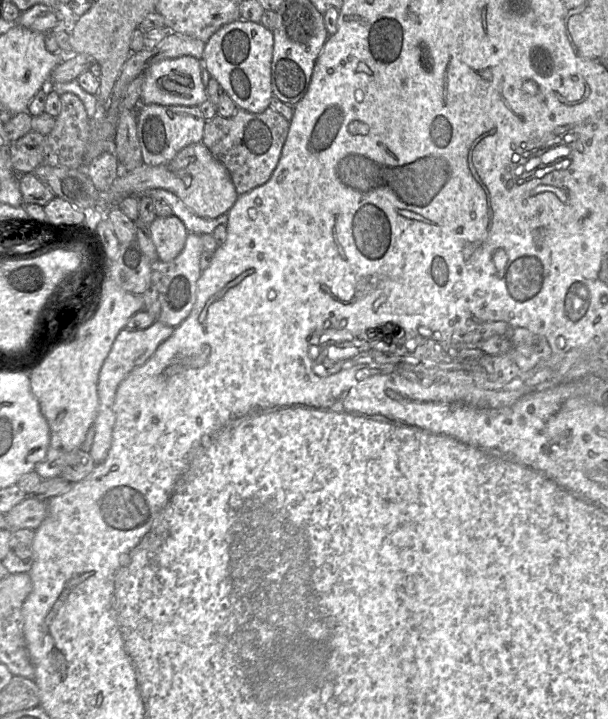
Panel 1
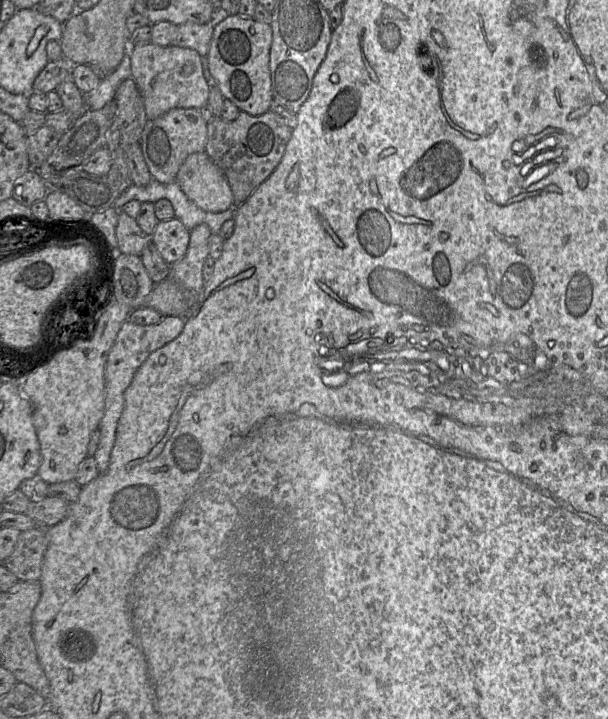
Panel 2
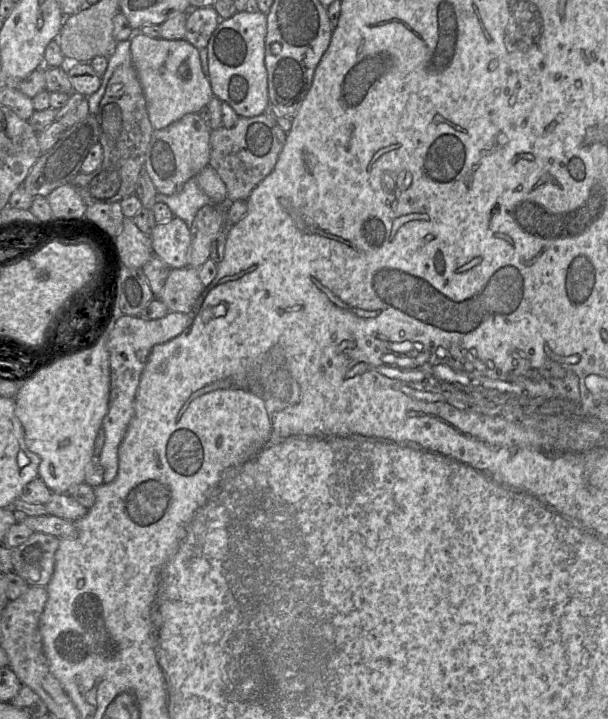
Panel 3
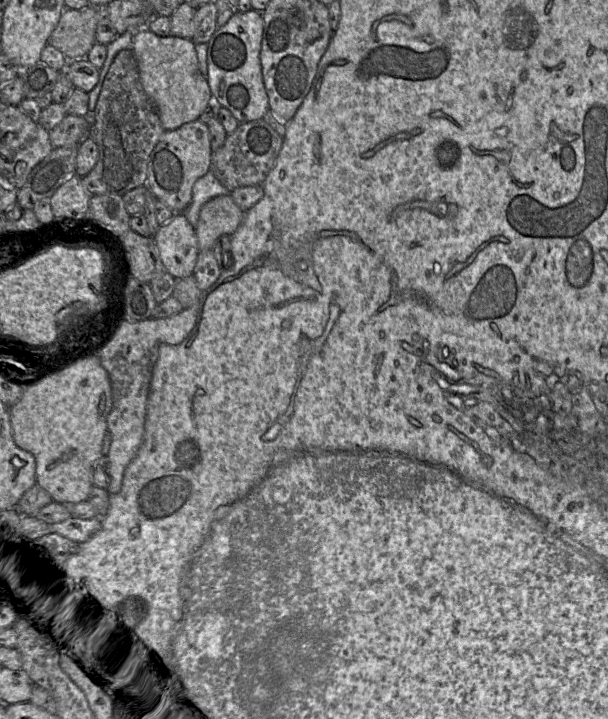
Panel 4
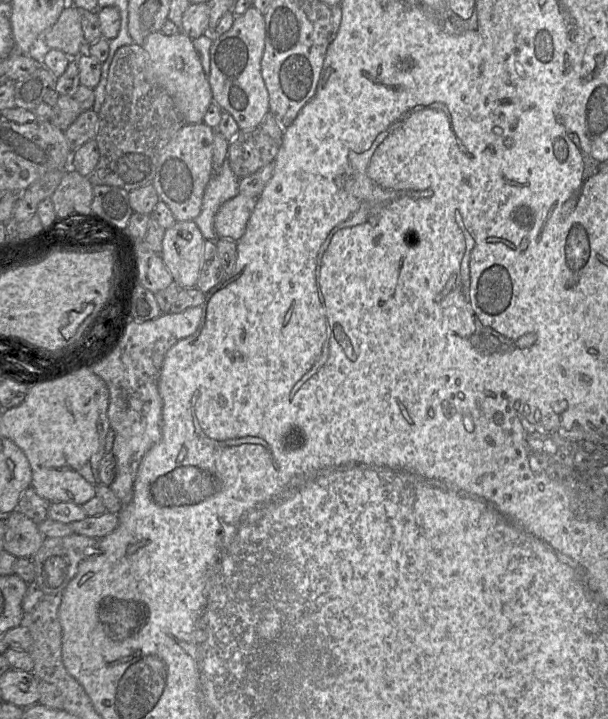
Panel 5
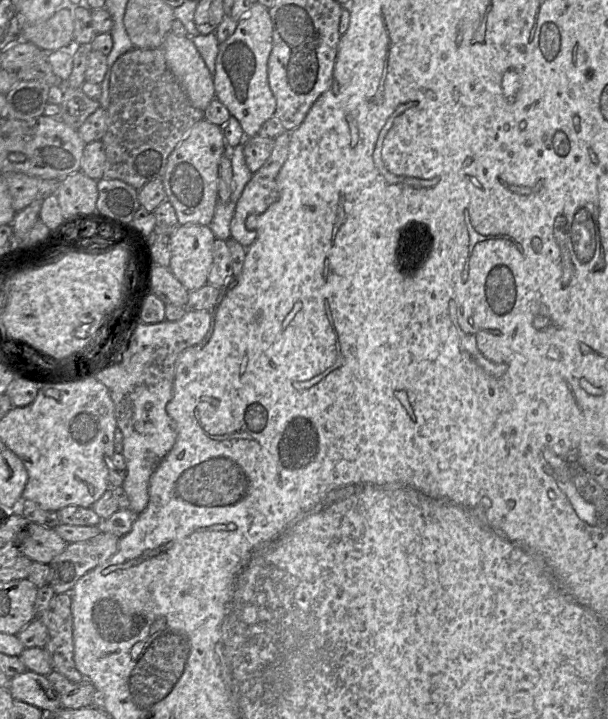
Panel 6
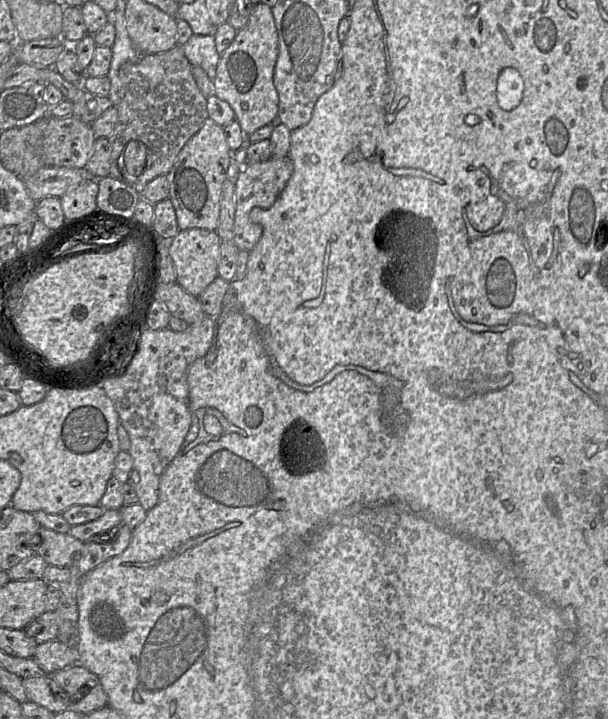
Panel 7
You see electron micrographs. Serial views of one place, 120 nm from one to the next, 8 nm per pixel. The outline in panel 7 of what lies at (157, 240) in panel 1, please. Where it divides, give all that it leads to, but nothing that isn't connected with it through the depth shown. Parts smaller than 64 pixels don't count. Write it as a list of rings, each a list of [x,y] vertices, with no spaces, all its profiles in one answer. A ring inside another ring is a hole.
[[[192,228],[180,230],[172,239],[170,256],[173,260],[176,283],[186,292],[198,297],[218,277],[221,239],[214,230]]]

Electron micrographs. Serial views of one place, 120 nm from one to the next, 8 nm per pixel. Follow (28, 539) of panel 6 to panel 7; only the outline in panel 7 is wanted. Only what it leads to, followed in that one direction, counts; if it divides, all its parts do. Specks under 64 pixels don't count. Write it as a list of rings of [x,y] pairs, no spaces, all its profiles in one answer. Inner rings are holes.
[[[41,526],[38,534],[41,544],[36,555],[41,556],[48,565],[56,567],[69,567],[84,544],[69,533],[59,533]]]

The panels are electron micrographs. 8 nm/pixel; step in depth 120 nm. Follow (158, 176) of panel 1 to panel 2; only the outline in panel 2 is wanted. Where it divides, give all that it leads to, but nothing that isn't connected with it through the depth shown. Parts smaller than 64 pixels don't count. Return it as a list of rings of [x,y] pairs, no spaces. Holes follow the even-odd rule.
[[[190,154],[181,165],[176,182],[186,196],[208,212],[222,212],[234,207],[231,187],[223,171],[208,154]]]

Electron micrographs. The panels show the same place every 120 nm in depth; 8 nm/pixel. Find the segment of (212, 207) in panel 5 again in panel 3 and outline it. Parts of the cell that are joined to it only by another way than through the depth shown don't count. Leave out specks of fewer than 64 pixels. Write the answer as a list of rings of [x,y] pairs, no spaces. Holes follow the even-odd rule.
[[[195,177],[190,178],[182,190],[174,195],[164,195],[157,192],[156,202],[163,202],[172,211],[175,217],[181,218],[190,228],[198,210],[214,201],[199,187]]]

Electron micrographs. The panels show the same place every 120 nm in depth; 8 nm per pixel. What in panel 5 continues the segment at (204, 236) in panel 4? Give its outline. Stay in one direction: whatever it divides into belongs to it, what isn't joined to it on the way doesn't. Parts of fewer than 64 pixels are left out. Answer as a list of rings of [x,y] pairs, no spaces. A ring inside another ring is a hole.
[[[238,194],[223,203],[214,216],[214,231],[218,238],[238,241],[245,233],[257,198]]]

